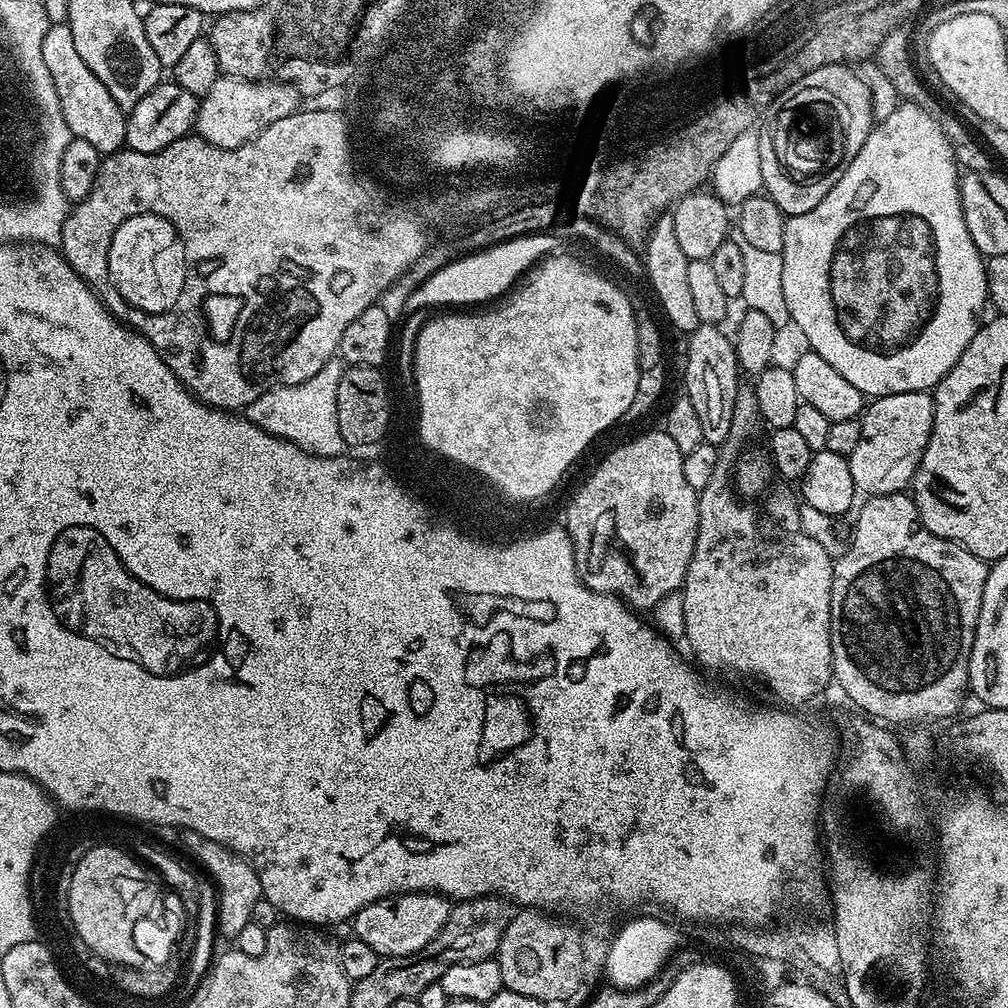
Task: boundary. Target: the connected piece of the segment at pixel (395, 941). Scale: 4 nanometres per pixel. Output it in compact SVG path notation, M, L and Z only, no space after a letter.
M397 892L395 896L383 896L358 909L350 921L351 935L366 942L382 958L409 956L428 945L451 915L449 897L439 892Z

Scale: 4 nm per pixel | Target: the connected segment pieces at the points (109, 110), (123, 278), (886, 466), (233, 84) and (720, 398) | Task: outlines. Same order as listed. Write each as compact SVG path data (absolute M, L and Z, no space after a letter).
M67 22L50 24L42 39L42 53L43 61L54 80L62 115L72 137L90 142L101 154L121 151L125 147L126 138L125 109L120 108L114 98L110 98L110 90L106 90L106 86L102 86L101 80L94 75L94 70L90 70L90 66L82 62L82 57L74 46L74 34Z
M151 212L135 215L122 222L118 230L114 232L108 251L108 275L113 289L125 300L125 303L133 309L138 309L150 314L165 313L170 311L174 298L182 284L182 269L185 266L184 255L180 247L182 240L176 233L176 228L168 219Z
M931 391L875 397L862 413L862 438L858 447L847 457L857 493L869 497L905 491L918 470L933 422L934 396Z
M221 74L216 77L214 86L210 86L210 90L206 90L206 94L199 97L194 132L219 148L237 148L256 139L258 133L266 130L266 126L274 126L291 112L297 111L301 100L300 93L292 85L279 80L242 80L239 76Z
M699 324L687 337L688 357L684 360L684 388L683 391L694 402L694 410L698 419L702 421L704 443L723 445L730 434L730 422L734 422L734 402L736 391L742 387L742 373L740 364L736 360L736 346L731 335L724 333L723 327L714 324Z

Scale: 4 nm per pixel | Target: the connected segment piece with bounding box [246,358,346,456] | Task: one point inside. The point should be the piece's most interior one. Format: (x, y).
(306, 414)

